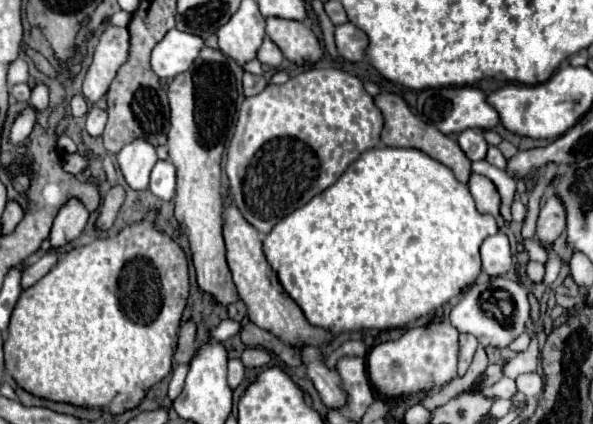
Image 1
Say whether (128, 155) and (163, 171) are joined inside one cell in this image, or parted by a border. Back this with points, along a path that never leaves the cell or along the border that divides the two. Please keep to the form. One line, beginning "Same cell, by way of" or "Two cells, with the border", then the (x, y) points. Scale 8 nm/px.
Two cells, with the border (149, 190), (148, 185), (150, 180), (150, 173), (152, 172), (152, 169), (154, 168), (154, 165), (156, 164), (156, 161), (158, 161), (159, 158)

